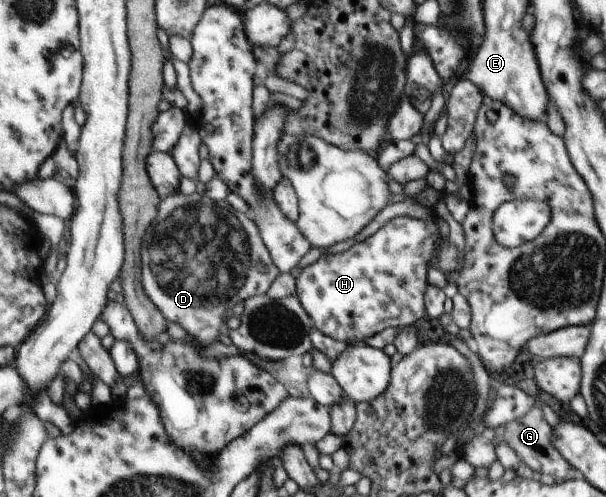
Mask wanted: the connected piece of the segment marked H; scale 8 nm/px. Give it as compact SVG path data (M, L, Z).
M432 214L431 217L422 219L415 219L407 215L392 217L381 228L376 230L371 236L366 237L360 243L354 243L347 250L339 253L328 253L320 256L320 258L301 269L300 275L297 280L297 295L300 298L301 303L304 305L306 312L312 317L315 328L320 330L324 335L330 336L334 340L339 340L345 343L351 342L364 342L365 339L372 337L376 333L382 332L388 327L408 327L411 326L422 318L422 315L426 312L424 307L424 296L426 288L426 272L428 272L428 260L432 258L432 252L434 252L434 244L438 242L438 228L436 228L436 216Z

